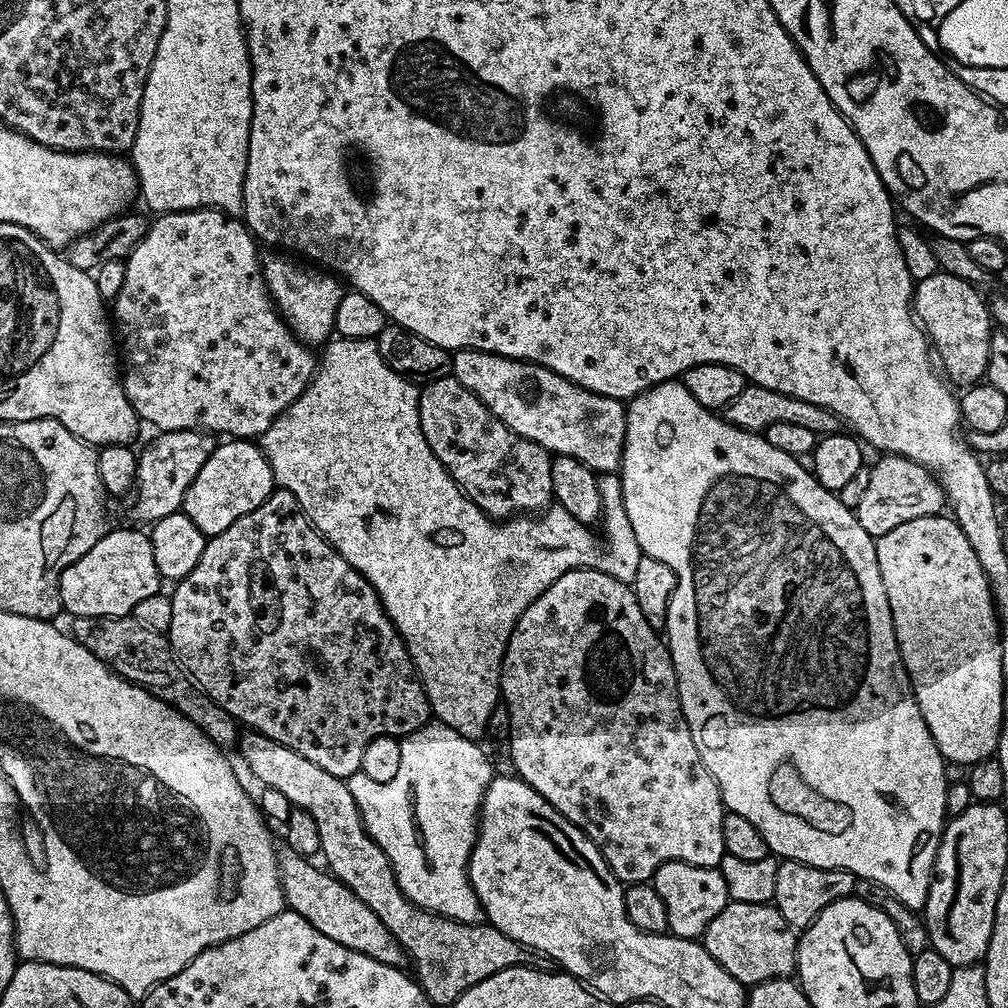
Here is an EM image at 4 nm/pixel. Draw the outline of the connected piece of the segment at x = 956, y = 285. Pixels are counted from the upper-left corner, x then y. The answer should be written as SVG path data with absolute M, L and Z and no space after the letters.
M939 270L930 278L915 281L914 284L912 311L926 329L943 375L953 385L971 386L983 381L988 371L994 321L989 305L980 297L980 292L977 285Z

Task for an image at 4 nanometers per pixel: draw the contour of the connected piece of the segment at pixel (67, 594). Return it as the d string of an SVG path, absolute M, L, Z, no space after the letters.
M113 527L102 539L94 542L94 546L90 546L90 550L86 550L86 554L82 554L82 558L78 558L78 562L74 562L70 566L66 566L60 572L60 606L65 613L69 612L69 617L77 616L126 616L132 613L134 606L138 606L138 602L143 602L144 599L150 598L150 594L161 591L162 577L158 566L154 566L154 550L152 549L152 541L149 533L135 532L132 528L116 528Z

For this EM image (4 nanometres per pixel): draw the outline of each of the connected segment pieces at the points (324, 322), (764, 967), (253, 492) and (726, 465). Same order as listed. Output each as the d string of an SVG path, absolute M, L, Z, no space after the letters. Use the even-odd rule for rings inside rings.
M272 258L269 262L267 259L262 271L269 292L272 293L273 303L287 321L288 327L296 334L297 339L310 346L318 346L325 343L333 333L344 288L335 275L313 269L297 268L286 258Z
M729 902L718 918L706 926L702 943L714 962L745 986L783 980L796 971L797 929L791 928L771 903Z
M232 438L217 443L216 449L206 458L206 466L198 470L194 482L184 495L182 510L202 530L205 538L222 534L238 518L250 514L274 491L272 471L263 451L251 439ZM253 444L253 445L252 445Z
M679 379L656 384L653 388L648 388L642 394L635 396L633 400L627 401L624 417L626 418L626 434L624 435L624 453L620 459L618 475L622 486L622 498L626 502L626 518L630 518L630 526L634 526L634 538L638 538L641 553L650 558L658 558L658 562L666 562L666 566L670 566L670 570L674 570L676 575L676 589L670 598L666 621L666 633L668 632L666 647L672 656L672 665L676 671L676 692L680 695L680 709L690 726L694 746L698 746L698 754L702 758L706 770L710 770L714 782L720 787L720 796L724 799L725 809L734 814L742 814L742 818L746 818L746 822L754 822L758 834L762 834L771 855L786 860L797 860L815 868L844 868L847 872L853 872L861 880L873 880L876 884L882 885L884 889L898 897L906 907L913 910L923 909L926 894L930 890L930 882L932 881L932 867L936 861L938 846L948 816L946 794L949 784L944 773L945 758L938 750L938 746L926 726L926 718L922 718L922 710L918 710L918 702L914 698L912 683L900 657L890 602L886 598L886 586L882 582L882 574L878 570L876 540L870 534L866 534L866 530L862 530L862 522L858 522L855 511L847 508L840 501L837 493L826 490L815 476L802 470L802 466L798 466L796 457L782 454L782 450L770 446L770 442L766 442L766 438L759 431L748 431L745 428L734 426L730 421L724 419L723 415L702 406L702 402L698 402L698 398L694 398L694 394L690 394L690 390L686 390L686 386Z

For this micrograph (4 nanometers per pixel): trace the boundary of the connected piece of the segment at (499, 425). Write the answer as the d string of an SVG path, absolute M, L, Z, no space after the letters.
M455 376L438 378L438 382L430 382L420 388L420 425L438 462L442 462L464 495L493 520L503 522L521 514L536 514L553 503L550 486L552 456L545 448L538 446L538 442L530 442L510 430L477 396L466 390L466 386L462 386L462 382L458 382Z

